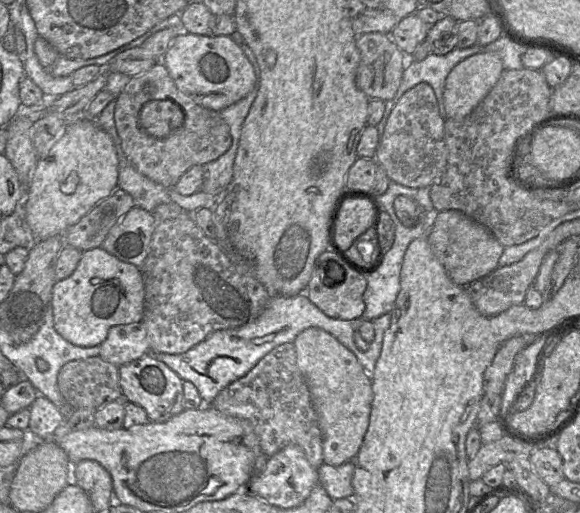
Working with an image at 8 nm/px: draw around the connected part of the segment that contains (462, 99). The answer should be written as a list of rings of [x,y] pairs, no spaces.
[[[480,52],[460,61],[449,72],[444,87],[447,118],[458,120],[468,116],[495,86],[504,71],[501,56],[496,52]]]

